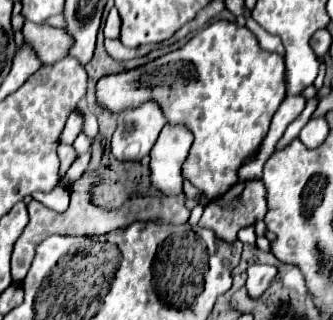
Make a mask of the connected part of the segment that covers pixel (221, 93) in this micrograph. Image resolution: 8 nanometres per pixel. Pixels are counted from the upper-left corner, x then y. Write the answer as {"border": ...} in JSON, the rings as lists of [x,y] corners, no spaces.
{"border":[[[217,20],[197,32],[179,50],[165,54],[147,66],[101,78],[97,82],[97,100],[111,112],[125,112],[145,100],[157,100],[169,124],[183,124],[195,136],[191,152],[183,164],[185,178],[209,200],[217,200],[237,184],[237,170],[243,166],[243,160],[259,150],[273,114],[285,100],[285,62],[283,56],[267,52],[255,44],[255,34],[245,26],[237,26],[229,20]]]}

